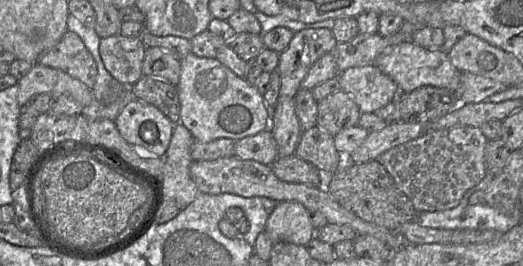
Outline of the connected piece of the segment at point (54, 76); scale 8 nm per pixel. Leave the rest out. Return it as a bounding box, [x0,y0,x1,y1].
[17,63,95,108]

